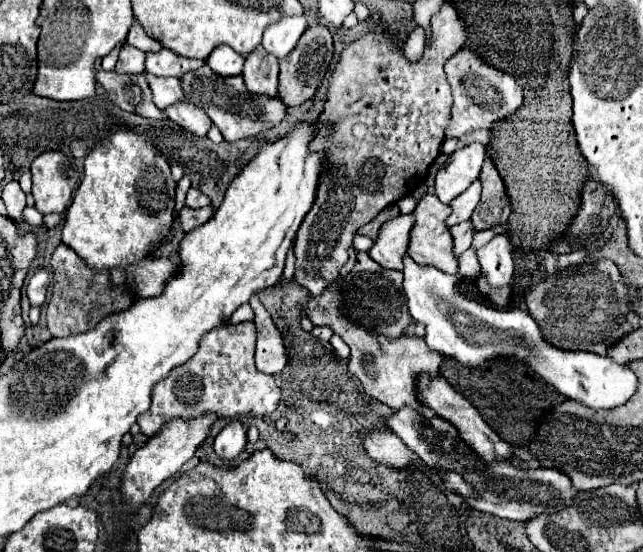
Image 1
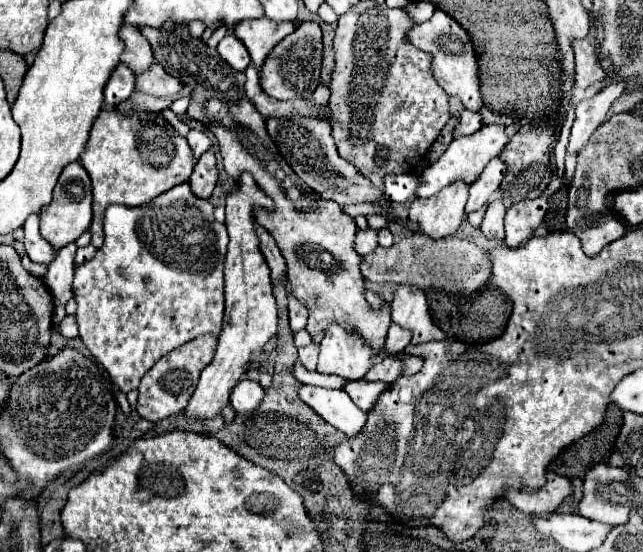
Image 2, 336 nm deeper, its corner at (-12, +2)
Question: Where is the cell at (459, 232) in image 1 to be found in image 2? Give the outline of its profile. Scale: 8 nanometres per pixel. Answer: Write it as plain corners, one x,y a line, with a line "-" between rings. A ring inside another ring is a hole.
496,200
488,206
482,226
480,226
486,238
492,238
492,240
504,238
504,214
506,214
506,204
502,200

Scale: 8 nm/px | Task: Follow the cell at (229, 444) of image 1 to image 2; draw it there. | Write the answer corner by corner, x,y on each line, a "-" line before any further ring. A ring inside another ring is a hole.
242,380
230,396
230,406
236,414
246,414
246,412
254,412
260,402
264,398
264,390
258,382
252,380

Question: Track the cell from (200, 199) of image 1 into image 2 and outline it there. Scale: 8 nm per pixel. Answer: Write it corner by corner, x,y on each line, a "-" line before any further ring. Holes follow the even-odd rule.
208,150
200,162
194,166
194,172
190,176
190,188
192,192
198,196
198,198
204,198
208,200
214,186
216,186
216,180
218,180
218,170
216,170
216,158
214,158
214,152

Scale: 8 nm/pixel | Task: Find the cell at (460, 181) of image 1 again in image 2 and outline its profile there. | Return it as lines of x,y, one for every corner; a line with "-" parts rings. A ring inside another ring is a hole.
488,124
488,126
482,126
478,132
474,132
472,136
464,136
464,138
456,138
448,150
434,162
430,164
424,172
422,172
422,186
418,188
416,196
418,198
430,198
434,194
438,194
442,188
446,188
448,184
456,182
456,180
462,180
470,186
470,182
476,182
476,178
484,172
486,164
492,160
492,158
498,158
502,148
508,144
510,136
508,136
508,130
504,124

